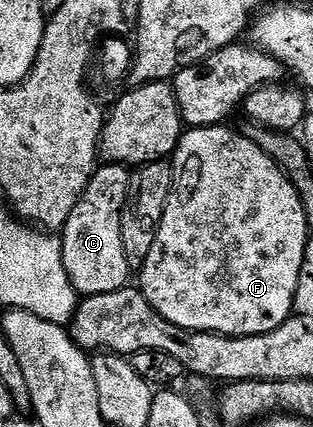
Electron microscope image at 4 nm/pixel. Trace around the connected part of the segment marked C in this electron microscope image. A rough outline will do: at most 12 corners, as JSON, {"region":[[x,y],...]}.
{"region":[[102,163],[60,229],[82,297],[130,283],[130,169]]}

